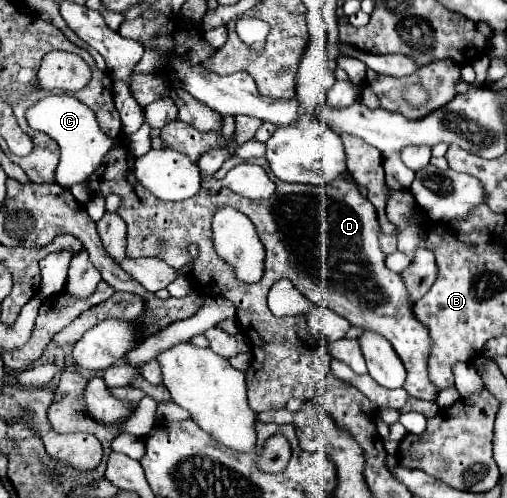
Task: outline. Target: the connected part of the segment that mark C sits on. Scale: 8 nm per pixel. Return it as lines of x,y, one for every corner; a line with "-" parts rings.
49,93
45,99
41,99
37,105
33,105
27,111
27,123
33,129
45,131
49,137
57,141
61,149
61,161
59,161
55,175
61,187
71,187
75,183
85,181
101,165
103,157
115,145
115,139
111,139
99,129
95,113
71,95
51,95

